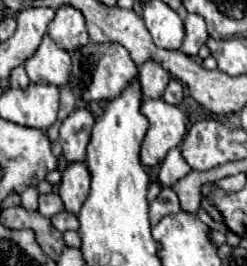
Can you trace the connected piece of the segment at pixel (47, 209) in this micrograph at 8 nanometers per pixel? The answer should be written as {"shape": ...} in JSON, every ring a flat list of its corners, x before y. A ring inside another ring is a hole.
{"shape":[[47,194,47,196,39,196,39,214,45,216,45,218,51,218,53,214,65,210,61,198,57,194]]}

